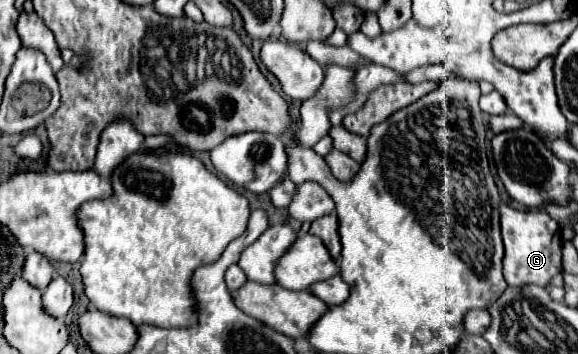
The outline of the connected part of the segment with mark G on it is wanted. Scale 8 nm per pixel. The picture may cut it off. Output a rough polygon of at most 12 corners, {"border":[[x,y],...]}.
{"border":[[499,208],[510,287],[562,273],[562,229],[544,211]]}

